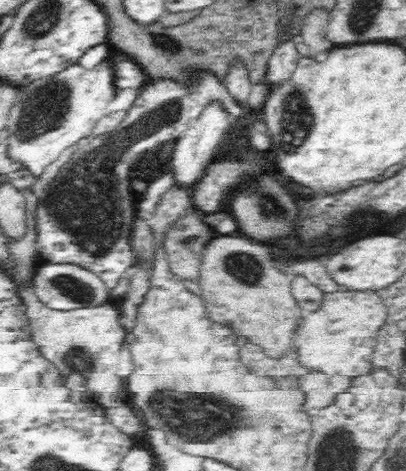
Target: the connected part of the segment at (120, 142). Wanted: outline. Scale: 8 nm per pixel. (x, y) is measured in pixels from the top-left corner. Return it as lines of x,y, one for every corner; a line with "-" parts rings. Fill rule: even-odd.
204,75
196,81
191,93
172,81
152,80
136,97
120,128
112,132
112,140
110,134
80,140
78,150
70,154
70,162
62,166
52,186
39,193
34,230
38,234
36,242
42,260
74,264
96,273
108,290
114,288
135,262
135,254
128,244
134,221
132,196
136,196
130,188
143,199
148,189
145,181
153,180
150,175
153,173
134,173
130,168
134,168
134,162
138,162
144,152
155,150
162,142
180,138
188,129
188,121
198,118
212,103
220,105
234,119
244,114
214,75

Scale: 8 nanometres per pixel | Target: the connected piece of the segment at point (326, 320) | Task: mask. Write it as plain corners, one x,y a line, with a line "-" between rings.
336,292
338,294
326,294
322,308
302,320
296,336
298,360
302,366
310,366
312,370
322,370
326,374
358,376
368,372
372,366
370,358
378,342
378,330
386,324
388,311
384,299
376,292

